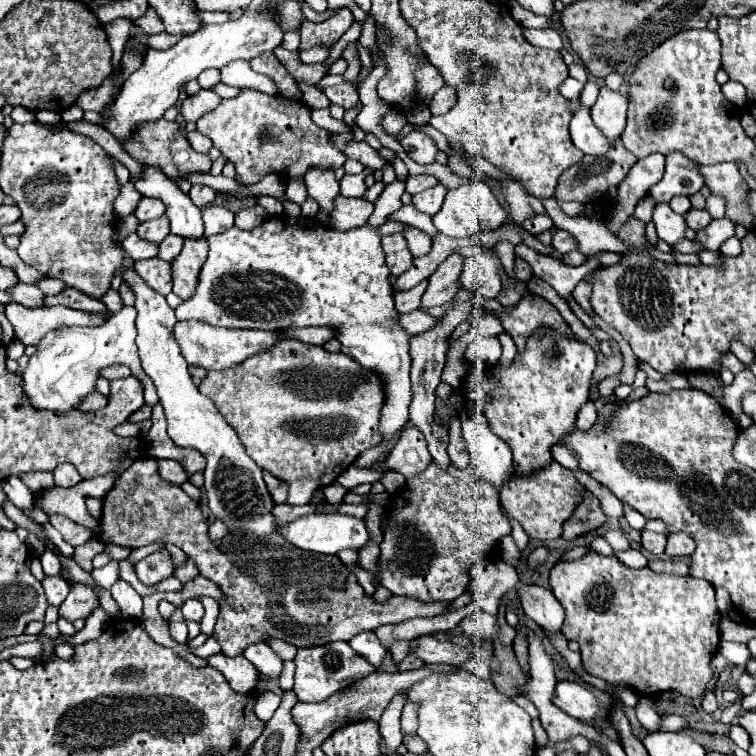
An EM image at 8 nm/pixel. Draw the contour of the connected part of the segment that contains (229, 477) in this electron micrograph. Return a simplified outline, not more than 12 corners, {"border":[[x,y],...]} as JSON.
{"border":[[127,265],[137,347],[211,513],[273,533],[263,471],[187,371],[175,311]]}

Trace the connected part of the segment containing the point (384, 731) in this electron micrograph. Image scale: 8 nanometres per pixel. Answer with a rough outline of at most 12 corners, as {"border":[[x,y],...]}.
{"border":[[395,697],[379,719],[381,735],[395,753],[401,745],[403,697]]}

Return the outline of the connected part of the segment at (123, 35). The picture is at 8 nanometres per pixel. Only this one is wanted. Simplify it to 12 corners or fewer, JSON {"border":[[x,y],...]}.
{"border":[[125,17],[105,25],[113,67],[119,67],[133,23]]}

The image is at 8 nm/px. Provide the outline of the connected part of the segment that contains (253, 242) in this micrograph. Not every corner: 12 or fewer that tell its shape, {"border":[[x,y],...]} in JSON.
{"border":[[279,215],[207,237],[221,327],[331,327],[409,419],[411,335],[377,229]]}

